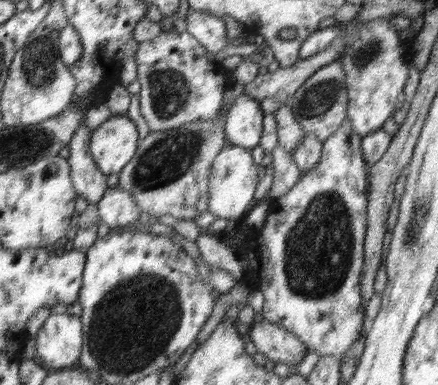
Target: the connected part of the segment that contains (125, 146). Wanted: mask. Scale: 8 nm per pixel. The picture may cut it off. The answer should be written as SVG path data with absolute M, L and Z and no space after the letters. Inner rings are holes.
M127 114L112 115L90 134L90 153L97 168L108 177L119 173L136 153L137 127Z

